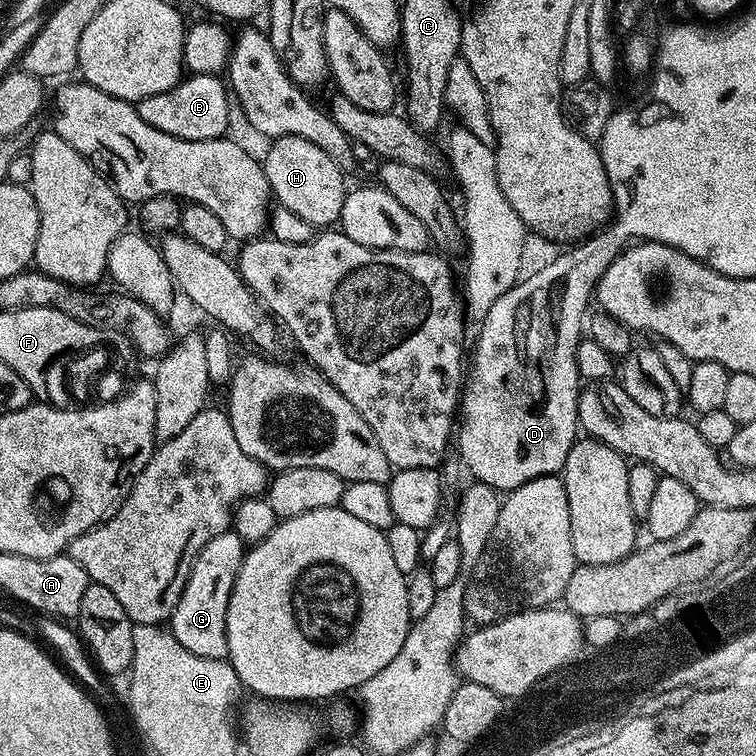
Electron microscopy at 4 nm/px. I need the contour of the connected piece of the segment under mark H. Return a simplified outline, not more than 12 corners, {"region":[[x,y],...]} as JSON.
{"region":[[297,136],[262,156],[275,203],[314,226],[342,214],[345,173]]}

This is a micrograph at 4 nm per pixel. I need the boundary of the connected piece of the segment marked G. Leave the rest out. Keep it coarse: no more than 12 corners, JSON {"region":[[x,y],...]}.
{"region":[[229,530],[192,560],[170,629],[201,658],[228,655],[226,606],[244,539]]}

